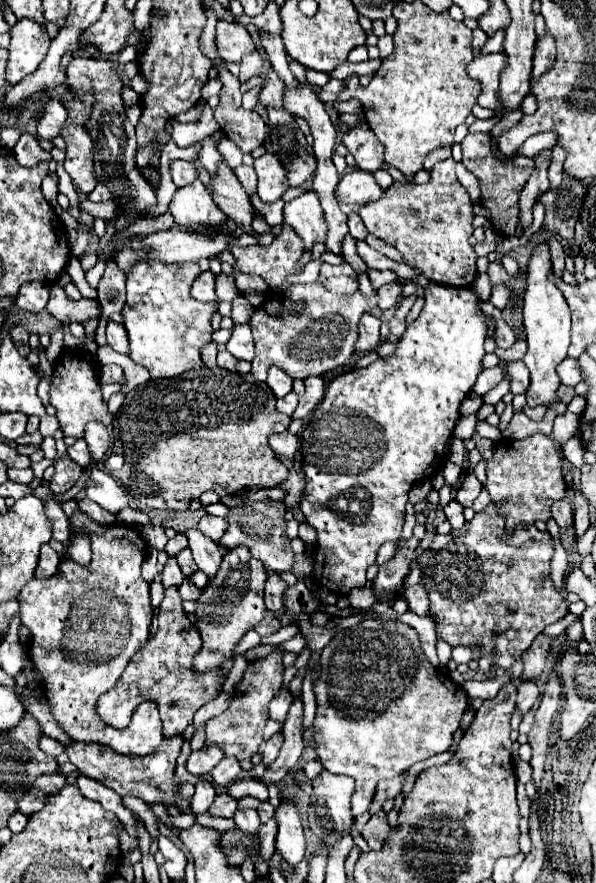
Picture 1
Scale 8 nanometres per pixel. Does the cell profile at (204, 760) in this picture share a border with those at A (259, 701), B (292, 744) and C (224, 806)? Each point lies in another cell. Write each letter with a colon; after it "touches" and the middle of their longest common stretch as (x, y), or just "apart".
A: touches (217, 745)
B: apart
C: apart

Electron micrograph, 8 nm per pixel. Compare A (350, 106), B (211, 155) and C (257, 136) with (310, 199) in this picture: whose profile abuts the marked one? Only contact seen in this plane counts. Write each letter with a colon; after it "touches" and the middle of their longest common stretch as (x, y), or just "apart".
A: apart
B: apart
C: apart

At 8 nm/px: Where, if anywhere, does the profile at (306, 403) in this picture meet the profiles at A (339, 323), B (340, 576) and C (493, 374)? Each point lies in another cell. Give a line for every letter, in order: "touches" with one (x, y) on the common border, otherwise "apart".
A: touches (314, 375)
B: touches (319, 402)
C: apart

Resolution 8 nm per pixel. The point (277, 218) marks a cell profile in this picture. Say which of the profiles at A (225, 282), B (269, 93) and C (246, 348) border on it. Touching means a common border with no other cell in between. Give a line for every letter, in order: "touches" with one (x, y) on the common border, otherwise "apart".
A: apart
B: apart
C: apart

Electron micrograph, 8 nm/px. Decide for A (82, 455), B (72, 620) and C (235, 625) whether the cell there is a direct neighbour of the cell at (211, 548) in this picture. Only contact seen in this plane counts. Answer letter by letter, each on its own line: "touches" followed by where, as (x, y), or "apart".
A: apart
B: apart
C: touches (218, 567)

